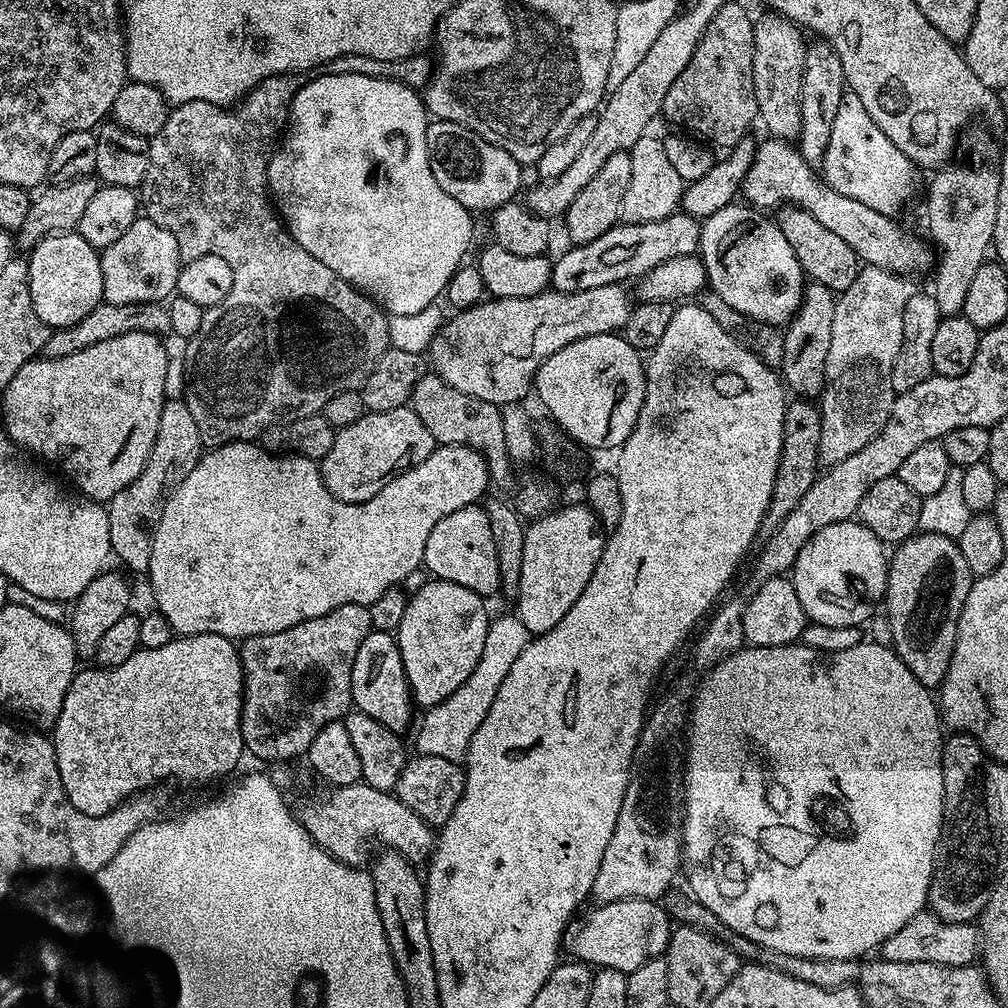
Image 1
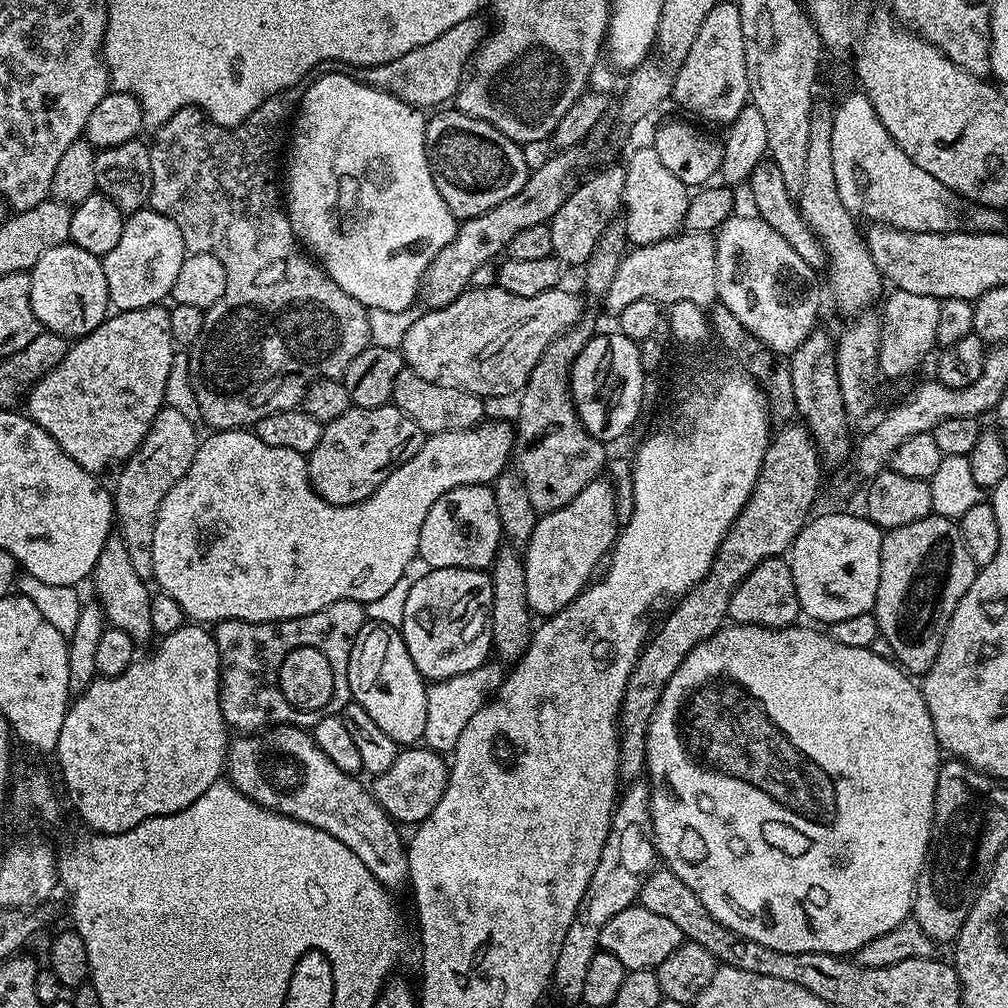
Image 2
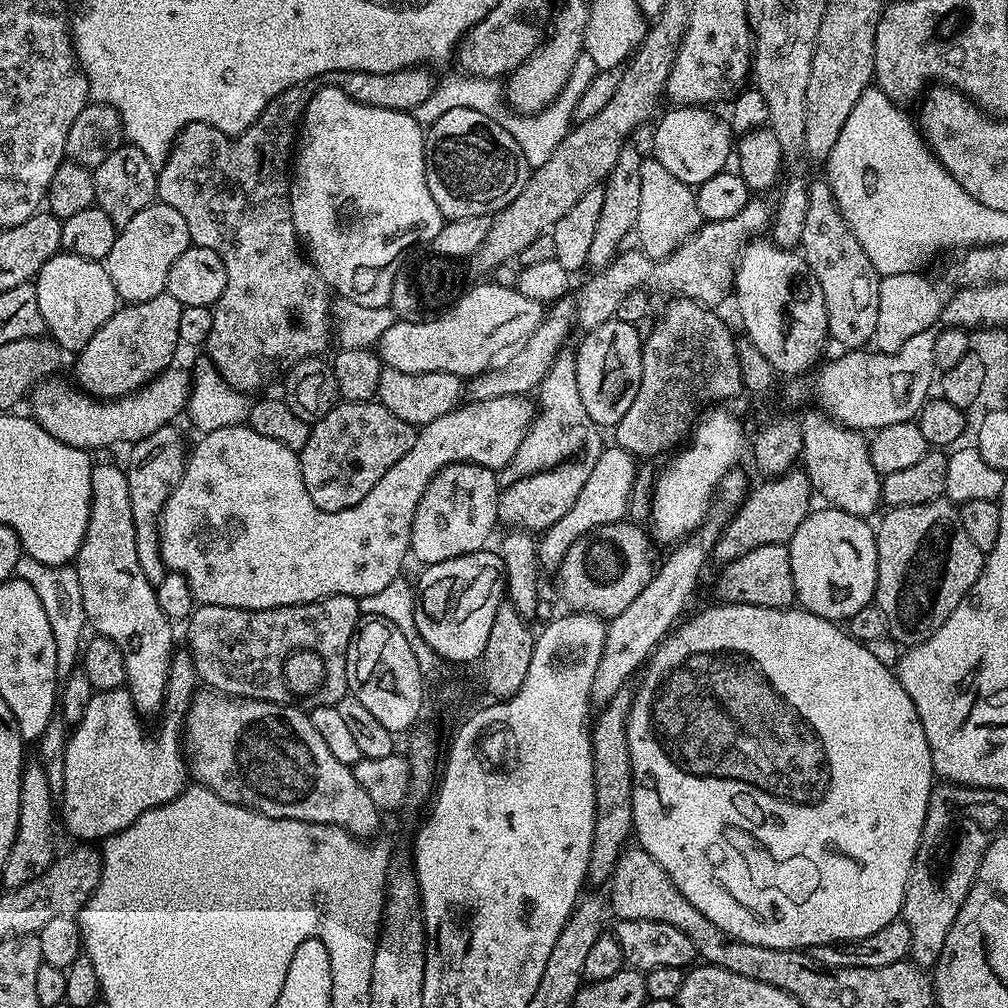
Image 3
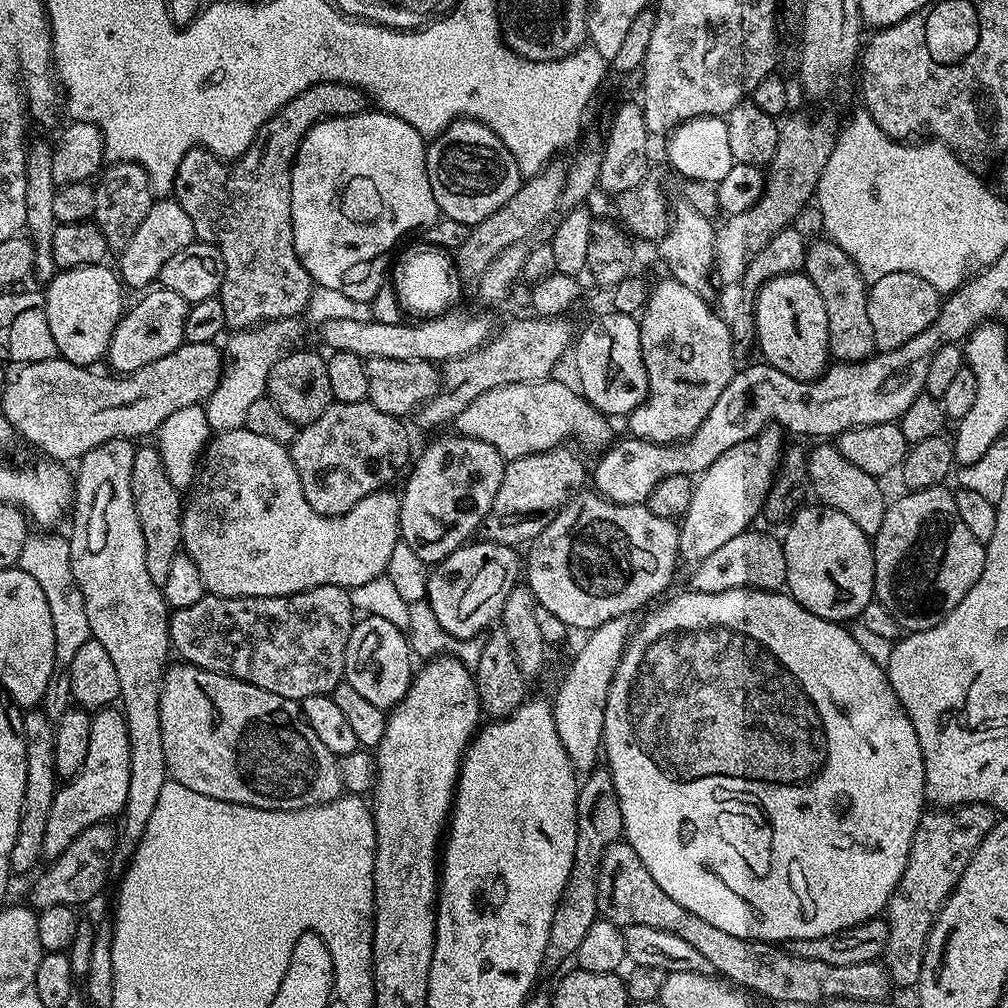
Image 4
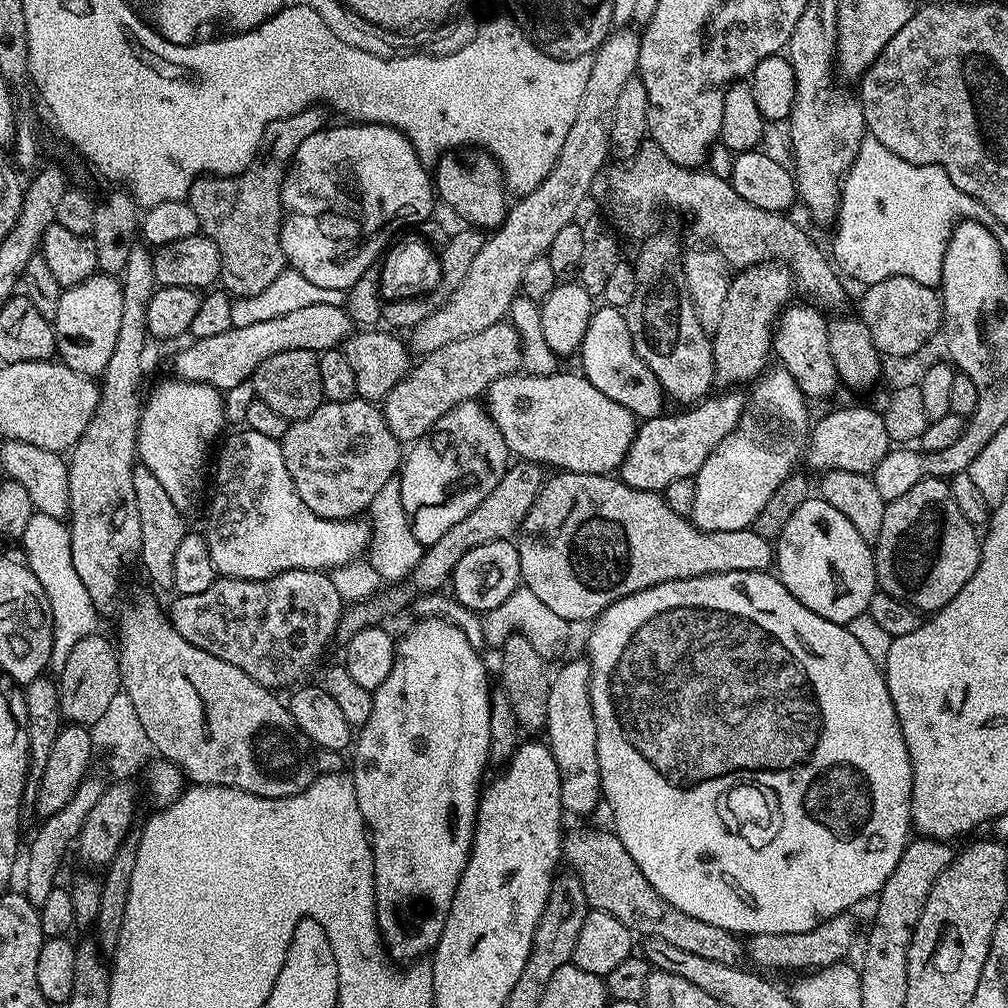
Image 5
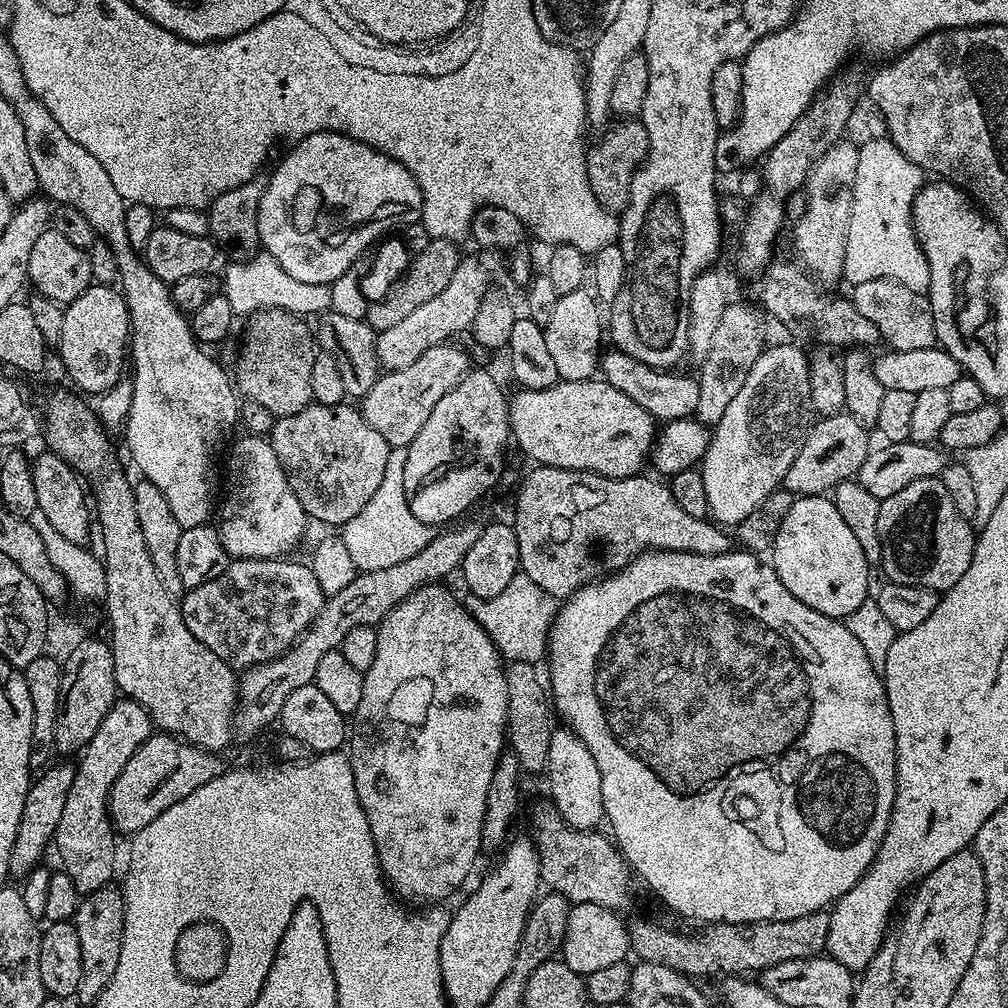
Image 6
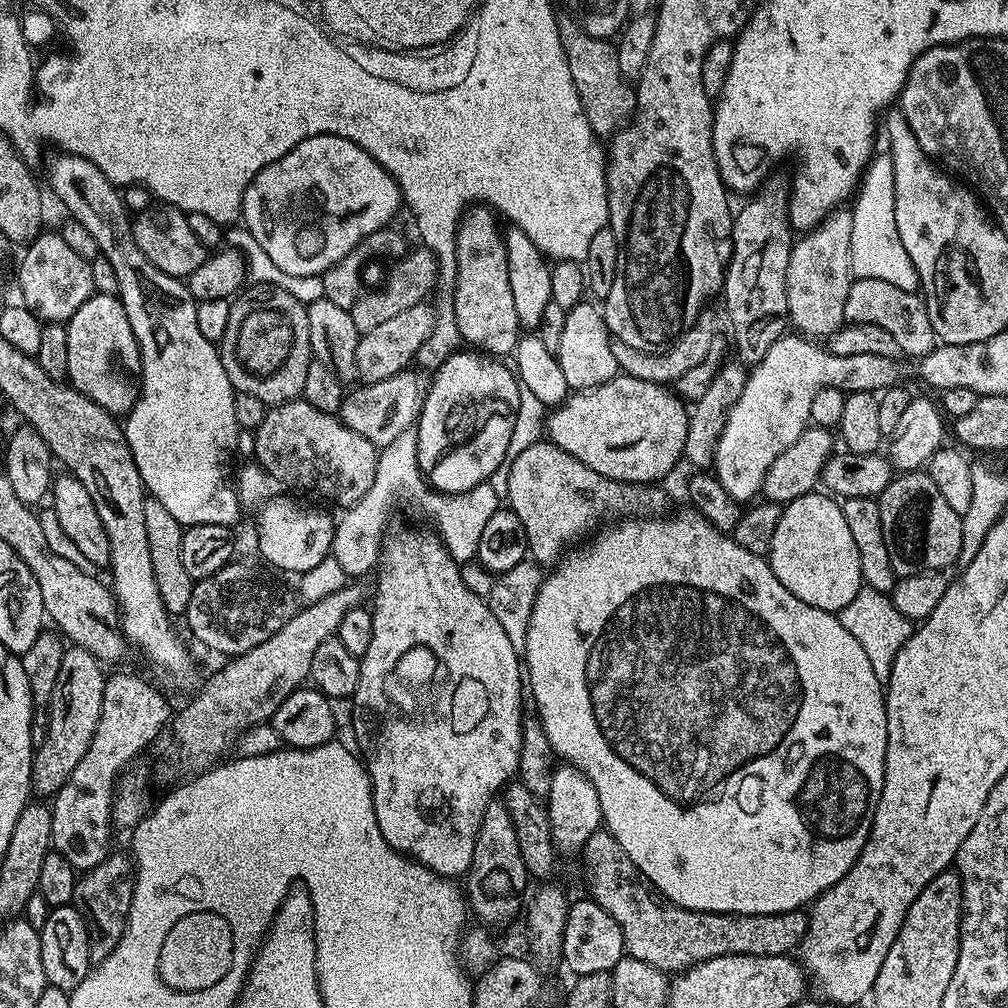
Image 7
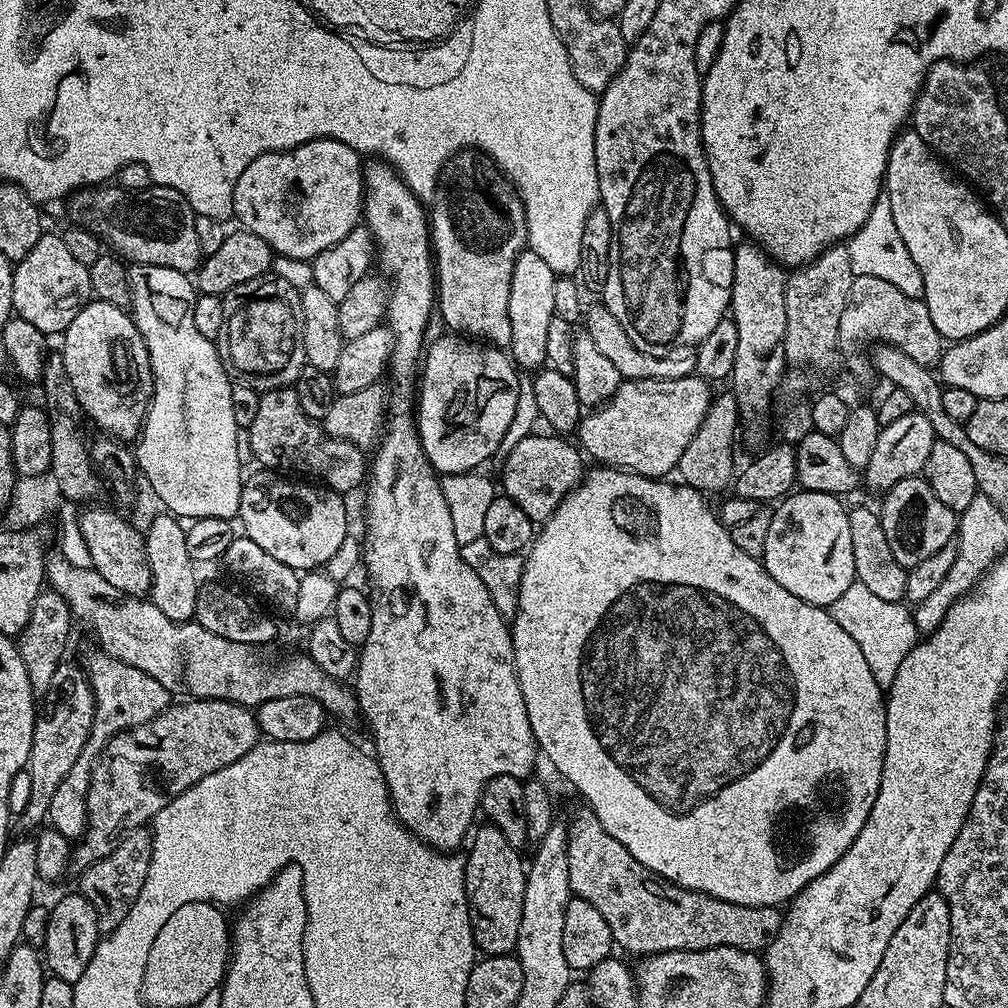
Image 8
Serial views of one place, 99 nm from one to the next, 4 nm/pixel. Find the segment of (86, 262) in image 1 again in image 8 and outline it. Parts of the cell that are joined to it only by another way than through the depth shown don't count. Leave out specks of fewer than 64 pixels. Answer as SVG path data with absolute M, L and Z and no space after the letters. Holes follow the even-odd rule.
M93 299L85 304L78 318L70 322L68 329L62 334L62 340L66 374L70 374L70 382L74 382L74 394L79 411L85 417L88 415L101 428L99 431L103 435L121 442L135 441L139 437L144 413L147 412L152 399L152 367L142 334L136 329L131 315L123 307Z

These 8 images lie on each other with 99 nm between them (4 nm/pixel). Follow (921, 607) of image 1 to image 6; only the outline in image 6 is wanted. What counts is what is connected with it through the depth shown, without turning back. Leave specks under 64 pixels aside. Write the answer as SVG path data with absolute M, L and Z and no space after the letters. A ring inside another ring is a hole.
M922 478L918 482L910 482L910 486L902 486L898 494L890 494L890 498L880 501L878 510L878 534L880 535L880 562L879 567L889 581L894 584L918 586L937 594L943 594L966 574L970 566L970 558L974 558L974 546L977 533L972 532L973 525L969 517L958 514L954 501L946 486L938 478Z

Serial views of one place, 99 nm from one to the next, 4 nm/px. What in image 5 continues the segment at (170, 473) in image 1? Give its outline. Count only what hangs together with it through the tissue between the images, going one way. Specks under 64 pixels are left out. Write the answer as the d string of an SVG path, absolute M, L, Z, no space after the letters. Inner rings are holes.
M142 463L133 468L134 502L138 506L138 518L142 526L139 563L144 563L144 572L156 588L174 589L174 558L182 538L189 532L189 525L184 525L186 516L181 513L173 500L166 494L166 488Z

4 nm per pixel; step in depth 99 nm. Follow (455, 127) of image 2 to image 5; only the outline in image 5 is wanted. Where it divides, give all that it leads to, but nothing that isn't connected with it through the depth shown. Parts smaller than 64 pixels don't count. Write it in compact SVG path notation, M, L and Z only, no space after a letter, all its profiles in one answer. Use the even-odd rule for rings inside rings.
M453 148L439 157L434 165L434 192L465 220L465 225L474 228L495 230L508 215L510 200L507 200L509 197L506 195L504 169L483 148Z

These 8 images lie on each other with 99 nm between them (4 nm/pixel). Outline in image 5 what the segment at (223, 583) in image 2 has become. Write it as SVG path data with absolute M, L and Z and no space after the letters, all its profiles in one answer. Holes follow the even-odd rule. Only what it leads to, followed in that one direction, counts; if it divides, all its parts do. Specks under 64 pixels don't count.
M558 370L549 376L513 374L498 378L486 393L494 426L502 430L513 457L552 470L606 476L615 473L636 437L637 417L606 398L582 374ZM247 430L234 432L225 442L220 457L214 460L216 493L208 508L208 529L202 532L204 541L208 543L210 562L221 577L268 580L286 570L333 570L359 561L369 551L372 530L367 519L327 520L316 516L314 510L310 510L310 506L298 498L298 490L294 490L294 478L290 478L290 470L286 470L286 462L282 458L279 440L271 440L263 434Z

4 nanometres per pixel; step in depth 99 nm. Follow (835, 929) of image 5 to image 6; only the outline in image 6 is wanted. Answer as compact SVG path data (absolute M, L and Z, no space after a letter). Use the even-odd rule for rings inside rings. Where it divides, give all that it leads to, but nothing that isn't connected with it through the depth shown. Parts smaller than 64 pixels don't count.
M827 911L802 914L802 918L767 920L753 924L708 924L697 936L675 932L652 920L636 920L630 924L630 948L643 962L665 964L683 976L701 978L721 974L763 974L778 962L821 955L828 947L830 915Z

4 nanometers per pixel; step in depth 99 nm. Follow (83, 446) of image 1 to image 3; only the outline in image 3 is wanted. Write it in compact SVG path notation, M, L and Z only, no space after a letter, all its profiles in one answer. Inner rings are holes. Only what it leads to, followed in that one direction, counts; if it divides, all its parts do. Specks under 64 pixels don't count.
M166 290L146 302L125 303L117 307L115 314L101 326L94 338L90 338L90 342L86 342L84 349L75 357L75 383L89 396L97 398L128 396L131 392L137 392L144 384L149 384L153 378L169 368L173 363L172 355L175 354L176 348L181 347L178 321L182 319L183 309L178 298L174 298Z

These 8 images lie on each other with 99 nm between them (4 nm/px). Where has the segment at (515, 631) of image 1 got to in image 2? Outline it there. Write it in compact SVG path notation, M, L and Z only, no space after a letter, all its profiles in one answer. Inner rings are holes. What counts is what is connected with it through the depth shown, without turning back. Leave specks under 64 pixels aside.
M489 662L478 666L478 670L470 670L466 674L458 674L454 678L446 678L445 680L437 680L427 685L428 701L426 702L426 730L424 731L423 743L433 751L448 754L456 747L458 738L462 734L462 730L466 730L466 722L470 722L470 718L474 718L474 714L478 714L478 710L482 710L482 706L488 703L495 696L503 682L506 672L500 669L501 665L496 662Z

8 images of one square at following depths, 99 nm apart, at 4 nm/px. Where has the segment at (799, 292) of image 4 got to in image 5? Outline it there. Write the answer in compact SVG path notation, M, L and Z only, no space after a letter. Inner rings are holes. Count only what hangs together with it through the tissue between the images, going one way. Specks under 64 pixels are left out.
M793 303L791 306L785 307L780 313L780 319L774 329L774 340L778 348L778 356L782 359L783 367L788 369L788 373L794 378L794 382L798 382L798 386L802 390L802 394L806 398L813 401L820 400L823 396L831 394L840 384L840 375L838 370L834 370L834 358L830 358L830 342L828 341L828 320L825 313L821 309L807 303Z

